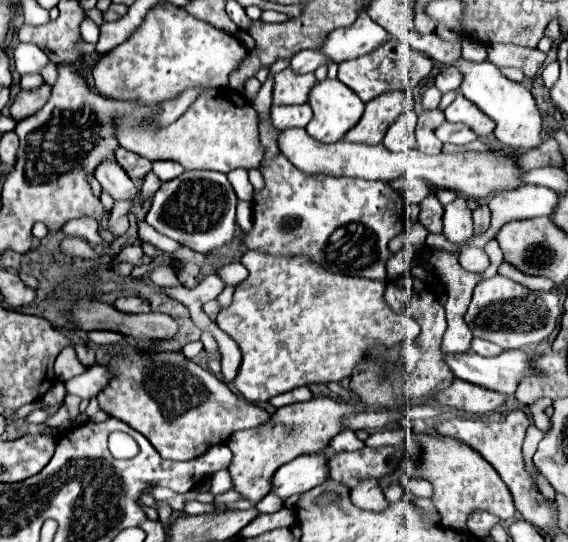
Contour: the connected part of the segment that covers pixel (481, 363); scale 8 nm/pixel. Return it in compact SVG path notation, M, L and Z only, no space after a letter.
M506 350L494 358L484 358L476 352L466 352L462 356L444 354L444 362L456 378L496 392L506 392L506 395L514 394L520 378L540 376L530 368L530 360L524 350Z

